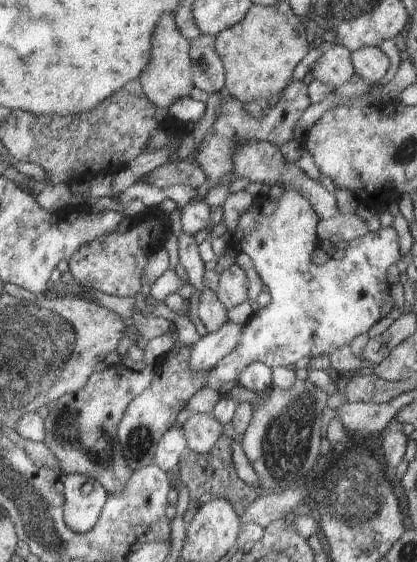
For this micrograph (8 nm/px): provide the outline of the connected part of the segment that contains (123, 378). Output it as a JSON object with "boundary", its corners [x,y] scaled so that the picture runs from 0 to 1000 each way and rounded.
{"boundary":[[[293,648],[242,653],[218,664],[199,690],[134,712],[127,730],[103,746],[110,765],[106,788],[137,815],[151,845],[194,842],[235,854],[259,883],[302,879],[302,865],[324,838],[300,822],[283,781],[283,754],[305,721],[357,687],[362,674],[357,655],[341,662]]]}

